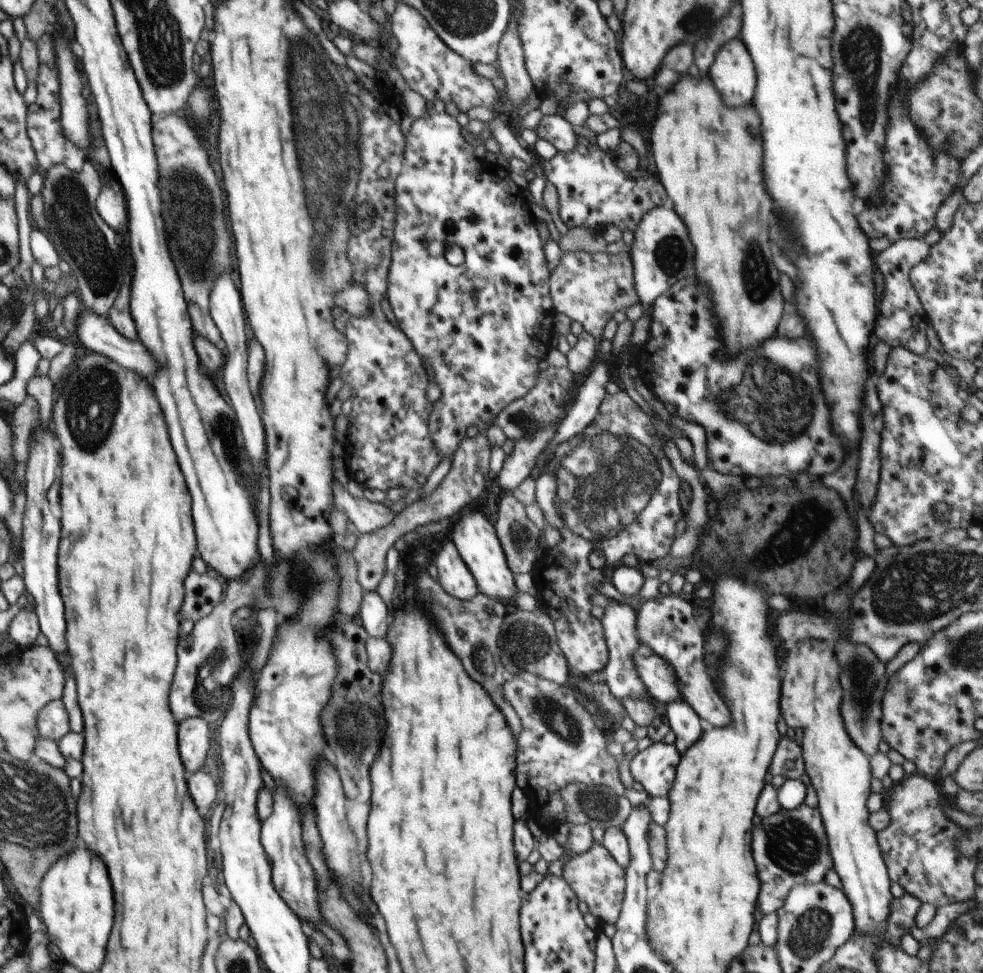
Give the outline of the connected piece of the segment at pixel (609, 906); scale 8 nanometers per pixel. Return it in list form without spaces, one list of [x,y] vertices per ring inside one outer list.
[[[593,842],[590,850],[574,856],[565,866],[563,877],[589,911],[602,923],[615,924],[625,897],[625,870],[614,860],[604,845]]]

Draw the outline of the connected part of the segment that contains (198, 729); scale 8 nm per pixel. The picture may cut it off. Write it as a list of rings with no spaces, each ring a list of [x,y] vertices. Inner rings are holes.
[[[202,718],[184,720],[180,724],[180,748],[184,748],[184,764],[188,764],[188,772],[194,774],[204,766],[210,750],[210,730]]]

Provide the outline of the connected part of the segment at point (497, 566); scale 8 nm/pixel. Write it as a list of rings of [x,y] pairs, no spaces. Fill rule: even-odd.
[[[471,511],[457,524],[452,525],[450,529],[449,539],[456,545],[462,560],[473,574],[479,592],[487,597],[501,600],[507,605],[512,605],[514,596],[517,593],[516,575],[509,569],[495,526],[479,512]]]

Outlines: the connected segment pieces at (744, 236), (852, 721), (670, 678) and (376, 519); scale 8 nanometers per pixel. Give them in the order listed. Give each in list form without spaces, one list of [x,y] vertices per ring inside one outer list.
[[[680,76],[676,86],[660,97],[660,116],[655,122],[650,142],[660,182],[669,200],[674,202],[678,216],[688,226],[692,244],[696,246],[696,272],[702,284],[710,288],[712,300],[716,300],[716,316],[724,328],[724,340],[732,352],[740,348],[752,348],[762,344],[776,332],[776,326],[784,312],[784,300],[780,288],[774,288],[776,264],[772,262],[770,248],[770,220],[772,198],[764,186],[762,174],[762,130],[760,116],[752,104],[730,108],[722,102],[722,96],[710,82],[710,78]]]
[[[828,642],[840,664],[844,666],[844,672],[840,674],[840,682],[844,688],[844,704],[842,704],[842,716],[848,724],[847,731],[852,737],[853,743],[861,748],[869,757],[876,754],[878,744],[883,740],[881,735],[881,716],[884,714],[884,696],[886,692],[888,676],[886,676],[886,664],[878,662],[874,652],[864,646],[854,644],[832,644]]]
[[[644,643],[635,651],[633,657],[637,673],[654,699],[664,705],[684,700],[677,672],[666,659]]]
[[[338,482],[334,484],[336,509],[342,511],[348,520],[354,522],[362,533],[371,533],[389,525],[397,513],[383,503],[370,502],[366,498],[357,498],[344,490]]]

